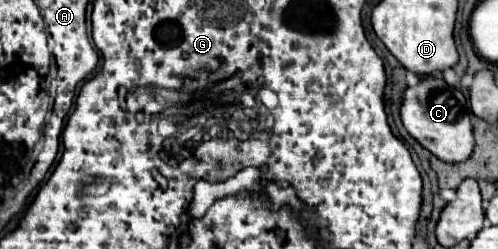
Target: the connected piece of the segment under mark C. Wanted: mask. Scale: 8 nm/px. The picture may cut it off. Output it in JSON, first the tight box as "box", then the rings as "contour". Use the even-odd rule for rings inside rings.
{"box":[400,76,472,162],"contour":[[[422,76],[416,86],[408,86],[402,104],[400,118],[410,136],[414,136],[426,150],[444,162],[462,162],[472,152],[472,126],[470,126],[470,106],[464,94],[446,84],[440,76]]]}

